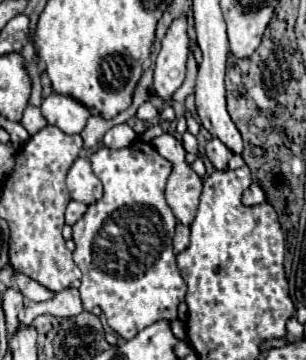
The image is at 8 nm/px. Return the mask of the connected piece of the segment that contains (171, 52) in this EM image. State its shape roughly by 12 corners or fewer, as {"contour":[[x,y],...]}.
{"contour":[[186,16],[172,20],[154,66],[158,98],[182,86],[194,42]]}

